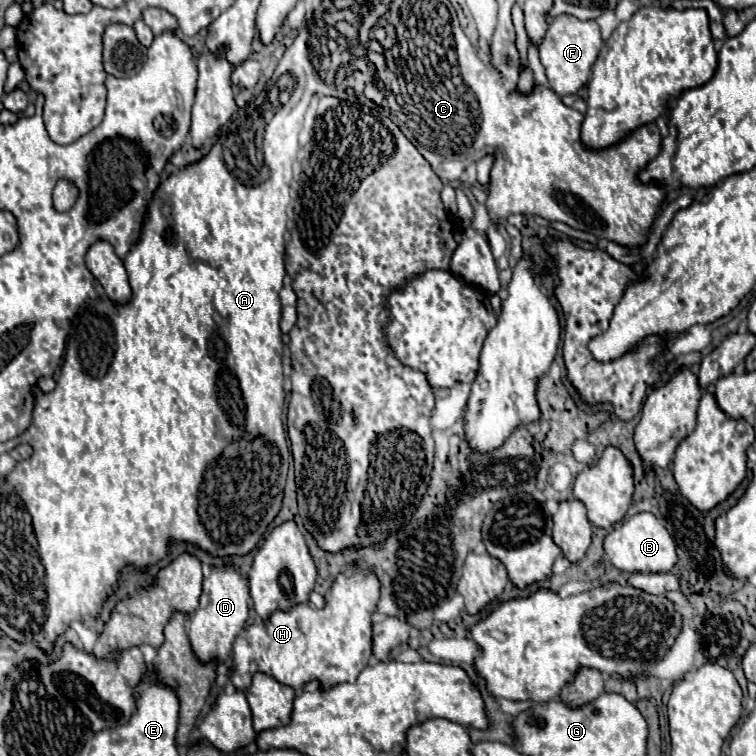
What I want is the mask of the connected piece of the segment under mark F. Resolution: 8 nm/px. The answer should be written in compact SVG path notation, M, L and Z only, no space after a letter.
M558 15L550 21L548 31L540 41L538 49L540 49L540 61L546 67L546 77L550 87L558 95L578 93L588 83L590 69L598 57L598 51L602 49L600 27L594 19L580 21L574 15Z

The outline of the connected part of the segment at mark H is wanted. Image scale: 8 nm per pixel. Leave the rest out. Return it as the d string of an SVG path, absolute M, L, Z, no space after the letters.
M356 561L348 563L330 587L330 595L324 597L326 605L322 609L312 607L310 603L294 605L288 611L276 611L266 621L248 625L234 641L232 647L232 683L236 689L246 691L250 685L250 677L256 671L268 673L276 677L280 683L290 685L294 689L302 689L312 679L318 679L324 687L332 687L338 683L356 681L360 671L368 665L372 657L372 613L376 611L376 603L380 599L380 581L372 569L362 569Z

